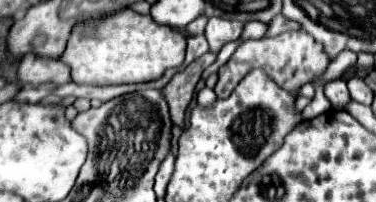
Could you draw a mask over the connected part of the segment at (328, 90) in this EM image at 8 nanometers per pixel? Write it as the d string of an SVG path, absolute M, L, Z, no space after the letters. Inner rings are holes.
M343 79L329 81L325 85L325 95L327 95L327 99L331 101L333 107L343 107L343 105L347 105L351 101L349 91L347 91L347 83Z

